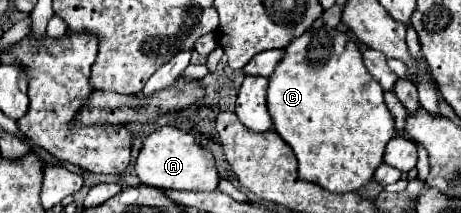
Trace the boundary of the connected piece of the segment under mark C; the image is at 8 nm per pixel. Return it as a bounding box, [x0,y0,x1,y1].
[267,28,395,194]

